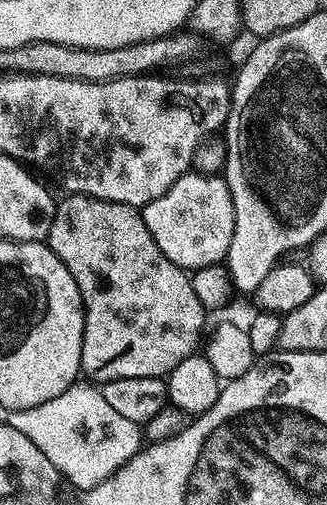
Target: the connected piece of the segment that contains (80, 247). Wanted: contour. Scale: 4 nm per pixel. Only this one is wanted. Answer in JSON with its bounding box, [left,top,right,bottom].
[47,194,207,386]

